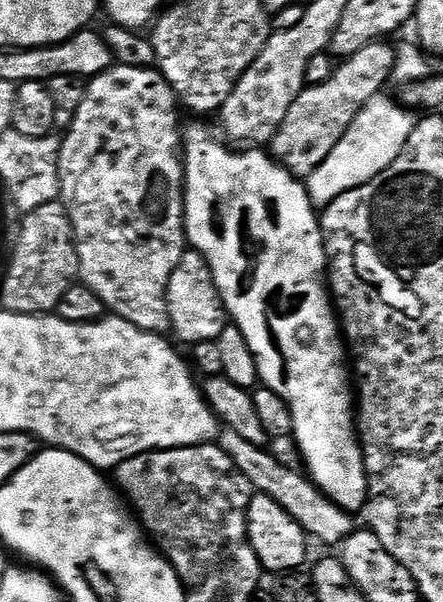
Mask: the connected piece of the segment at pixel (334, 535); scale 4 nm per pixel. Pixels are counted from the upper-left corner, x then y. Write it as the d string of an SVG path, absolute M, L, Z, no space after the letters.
M228 428L220 431L219 445L223 452L227 452L227 456L231 456L235 468L239 468L243 476L247 476L254 491L271 496L271 500L275 500L275 504L279 504L283 512L287 512L305 529L310 539L318 538L323 545L337 548L348 534L353 533L354 515L350 511L340 510L300 469L297 471L284 466L275 455L268 454L270 452L268 449L251 444L246 438L239 436L239 432Z

